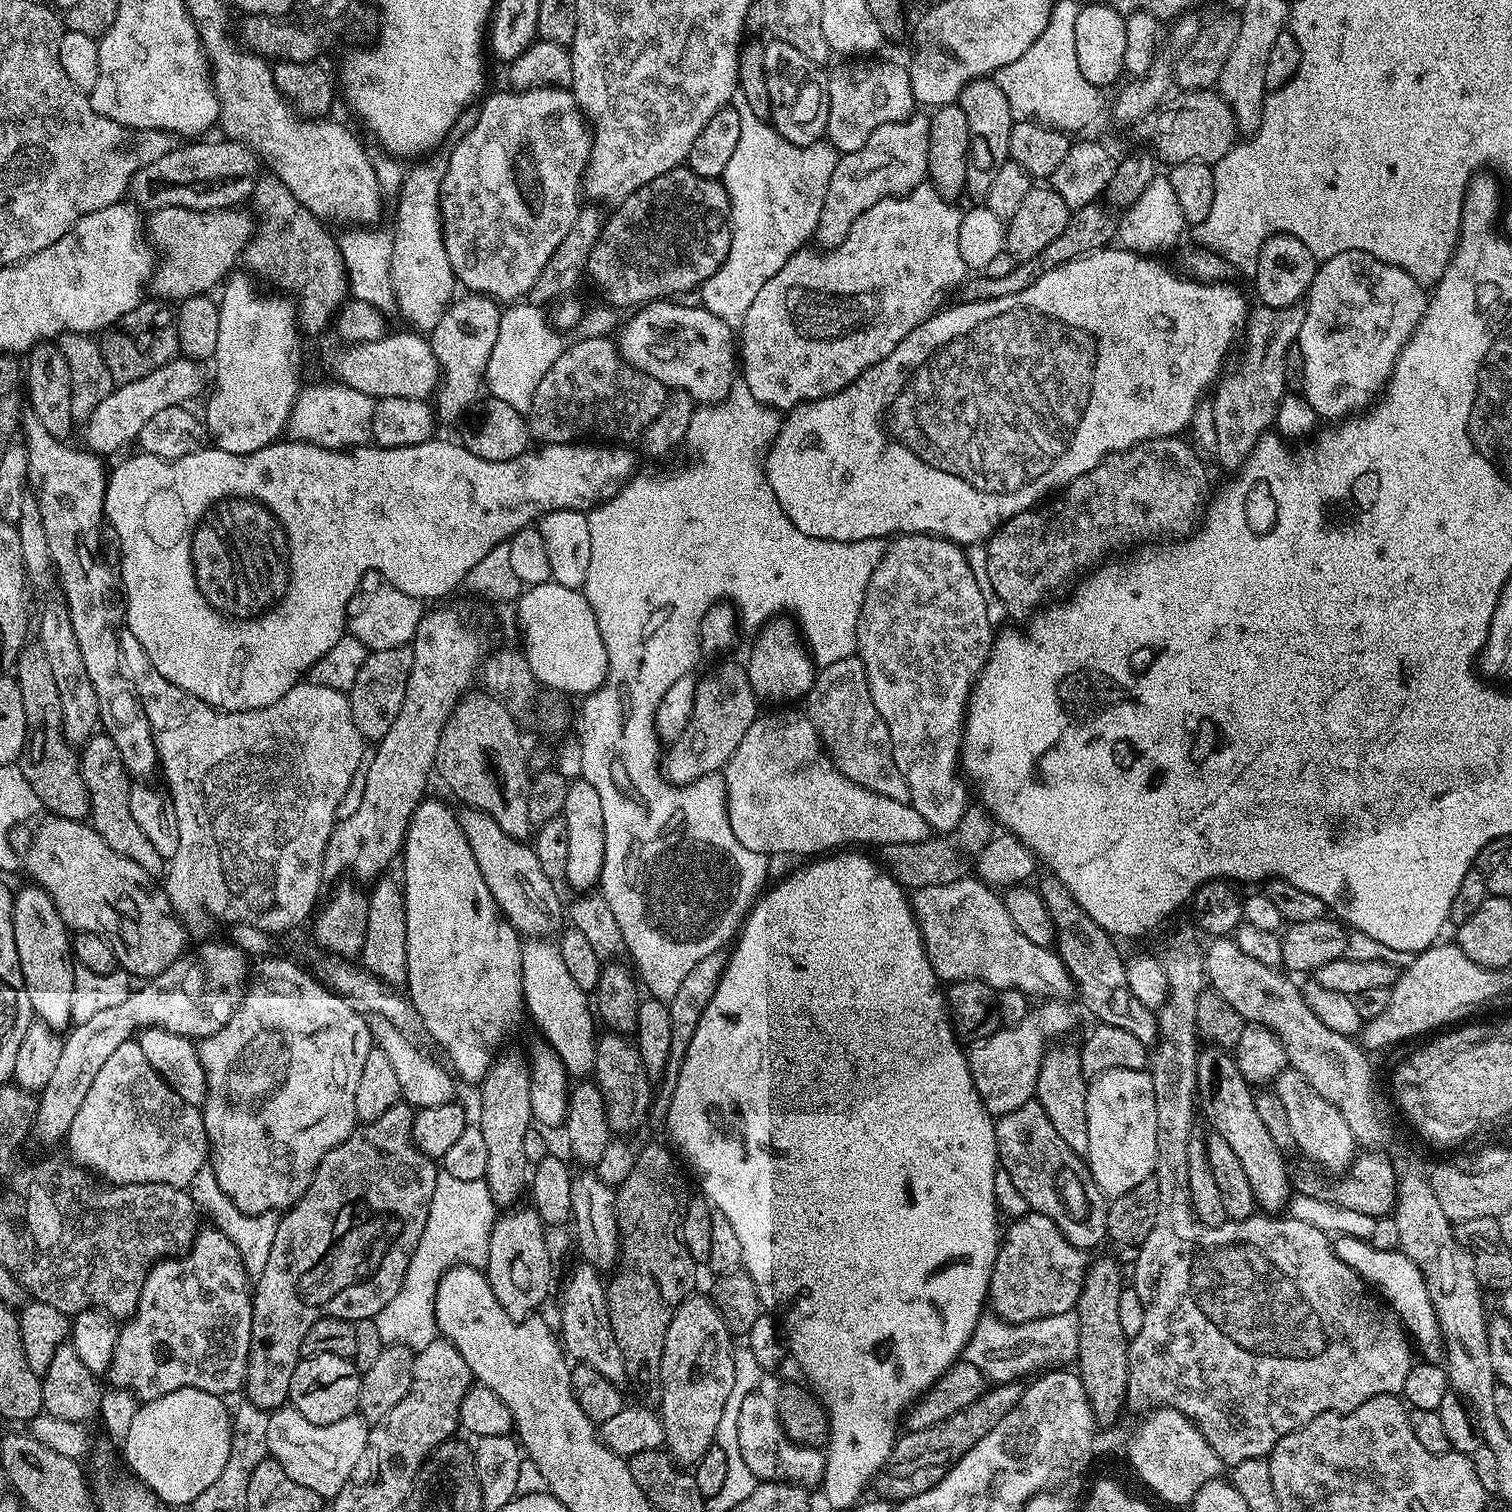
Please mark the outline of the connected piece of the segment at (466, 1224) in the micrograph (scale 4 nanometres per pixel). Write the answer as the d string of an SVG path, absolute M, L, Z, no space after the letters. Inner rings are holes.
M440 1170L436 1173L434 1182L434 1198L430 1198L430 1214L426 1218L426 1226L422 1230L422 1238L418 1238L418 1246L408 1263L408 1269L404 1275L402 1286L390 1302L374 1318L378 1326L378 1334L384 1345L401 1344L413 1350L419 1350L430 1346L430 1342L438 1339L436 1327L436 1287L449 1268L455 1268L458 1264L469 1264L472 1268L483 1269L488 1263L488 1251L490 1250L490 1234L492 1226L496 1222L498 1209L492 1201L492 1195L485 1180L465 1182L462 1178L454 1178L454 1174Z

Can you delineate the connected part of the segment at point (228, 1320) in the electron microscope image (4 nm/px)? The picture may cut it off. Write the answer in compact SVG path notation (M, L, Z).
M204 1226L196 1233L196 1241L187 1252L175 1257L157 1260L148 1272L146 1282L142 1286L142 1294L138 1298L136 1313L127 1317L123 1321L122 1327L116 1333L116 1345L114 1346L114 1358L112 1365L106 1373L107 1379L112 1379L111 1387L116 1390L131 1392L137 1401L153 1400L162 1398L162 1394L170 1394L170 1390L182 1390L183 1388L193 1388L194 1390L206 1390L210 1394L221 1398L228 1398L231 1392L239 1393L244 1387L246 1378L246 1366L248 1365L248 1355L250 1354L250 1334L252 1333L252 1293L250 1287L250 1277L248 1271L244 1269L242 1258L230 1242L215 1226Z

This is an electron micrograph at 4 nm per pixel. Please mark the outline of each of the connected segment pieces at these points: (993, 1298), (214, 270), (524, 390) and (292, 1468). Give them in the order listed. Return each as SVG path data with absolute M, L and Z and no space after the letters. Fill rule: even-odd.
M1029 1210L1025 1216L1017 1216L1012 1224L1002 1232L1000 1249L994 1262L994 1270L988 1287L990 1308L995 1315L1009 1324L1028 1324L1031 1320L1041 1320L1054 1314L1066 1314L1075 1309L1078 1298L1082 1294L1084 1279L1090 1263L1087 1251L1075 1248L1058 1230L1058 1226L1050 1218Z
M170 206L169 208L158 208L155 209L147 217L146 220L146 235L149 239L149 241L154 242L155 247L157 249L160 248L162 251L164 251L164 261L159 261L158 267L153 271L152 278L150 281L150 288L152 291L152 288L154 291L157 292L157 297L160 298L167 298L169 301L172 302L179 302L182 300L185 300L186 298L190 298L191 296L203 296L205 294L211 293L213 290L212 287L219 285L221 281L225 279L233 271L232 268L235 266L235 264L239 265L241 263L242 257L244 255L244 248L249 242L252 240L252 234L254 231L254 216L251 211L248 212L240 212L244 210L237 210L236 208L219 208L218 210L202 210L199 212L198 210L190 210L189 208L179 208L178 206Z
M520 302L503 309L497 341L490 352L485 372L487 393L493 399L509 403L514 410L525 414L533 404L538 384L566 347L565 341L562 342L552 330L543 312L539 305L531 302Z
M291 1406L275 1409L269 1415L269 1426L266 1433L268 1456L299 1482L314 1490L321 1498L331 1498L338 1494L338 1490L351 1480L359 1469L364 1451L368 1445L369 1425L359 1415L342 1418L342 1422L330 1422L326 1426L318 1426Z

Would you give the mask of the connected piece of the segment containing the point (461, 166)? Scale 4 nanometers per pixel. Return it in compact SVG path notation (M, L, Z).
M549 86L507 91L494 93L485 104L479 105L478 122L475 123L474 130L463 133L458 139L460 141L447 153L449 165L441 182L440 194L441 229L444 231L445 250L453 274L461 285L468 287L465 289L469 293L491 296L497 302L520 302L527 297L534 282L538 282L538 274L542 274L546 262L550 262L550 254L554 254L554 250L562 246L562 238L570 234L574 218L580 213L584 172L588 169L588 159L592 153L592 134L584 113L576 105L576 100L567 87Z

